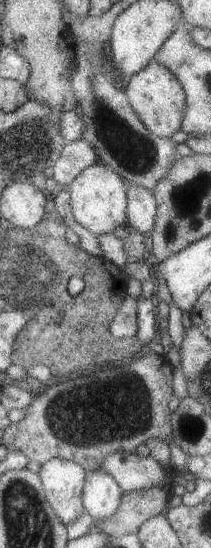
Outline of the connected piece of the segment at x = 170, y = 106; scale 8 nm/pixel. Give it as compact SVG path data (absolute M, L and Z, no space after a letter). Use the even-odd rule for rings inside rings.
M151 60L146 67L125 82L122 89L129 107L148 131L157 137L170 138L174 132L180 130L180 121L185 109L185 94L178 79L164 65Z

